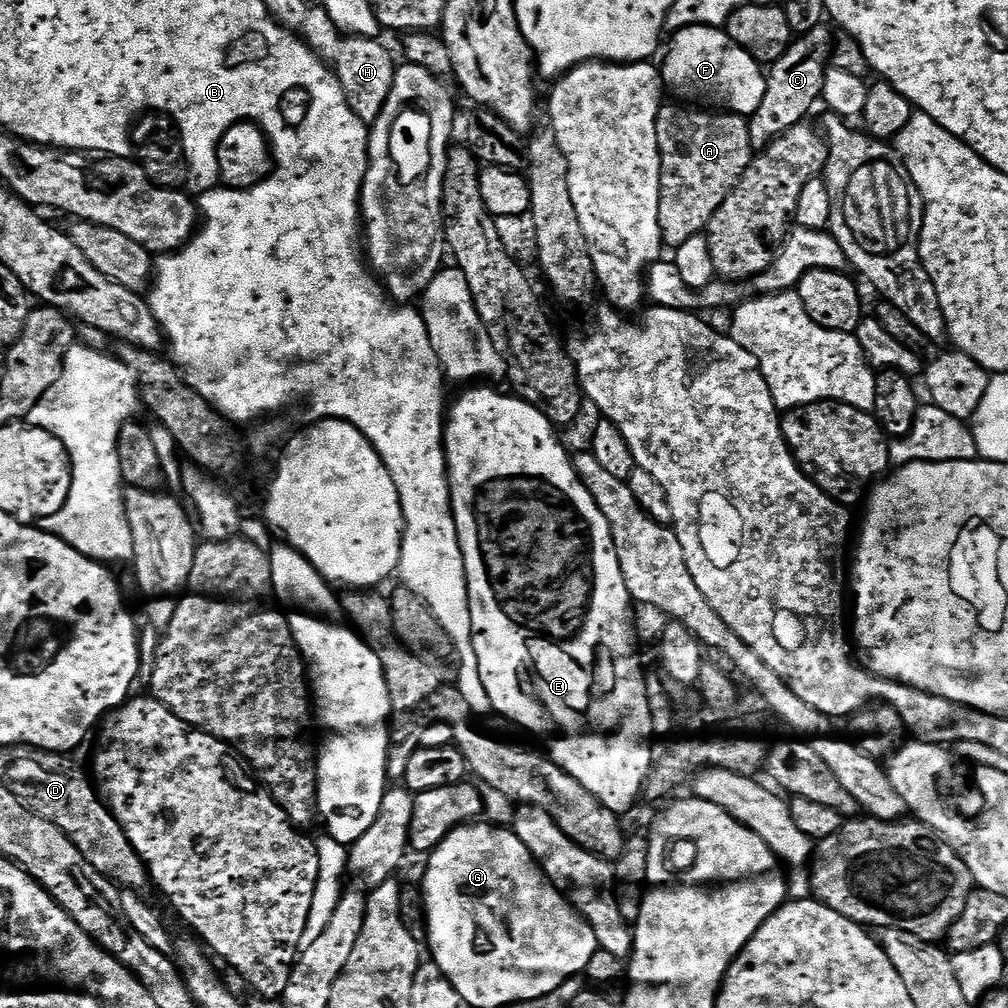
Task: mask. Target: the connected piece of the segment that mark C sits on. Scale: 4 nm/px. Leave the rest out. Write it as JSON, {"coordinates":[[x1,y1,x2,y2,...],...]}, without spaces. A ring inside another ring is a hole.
{"coordinates":[[831,27,815,28,804,36,796,36,786,54,782,54,782,58,770,65,766,72,766,98,762,98,762,106,758,106,758,110,748,120,753,149,763,150,784,135,786,130,790,130,796,124,805,123,807,116,804,115,815,106,816,100,818,104,823,97,824,73,830,67,833,43,834,32]]}

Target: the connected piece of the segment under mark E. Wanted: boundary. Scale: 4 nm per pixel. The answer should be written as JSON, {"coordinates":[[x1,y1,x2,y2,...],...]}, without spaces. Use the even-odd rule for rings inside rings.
{"coordinates":[[468,386,463,389,465,391,457,398,456,401,451,401,450,407,446,412,446,423,444,426,444,457,448,463,448,485,450,486,450,498,452,499,452,513,454,514,454,526,458,530,458,542,462,550,462,562,466,566,466,582,468,583,468,601,470,602,470,622,472,623,472,641,474,642,474,654,478,658,478,674,480,675,478,684,483,692,490,694,490,702,492,703,492,712,499,714,503,719,513,723,517,728,525,733,533,732,536,736,541,736,544,739,546,755,549,760,552,760,559,768,566,770,566,774,570,774,570,778,574,778,578,782,582,782,582,786,586,786,586,790,590,790,590,794,594,794,598,798,598,802,602,802,602,806,606,806,611,812,617,814,625,814,636,804,636,799,641,799,644,791,644,784,648,781,648,775,652,769,654,759,654,748,652,752,652,741,654,735,652,733,651,710,650,702,647,696,646,669,640,665,640,660,636,657,636,632,632,629,632,608,634,609,634,601,632,596,626,590,624,579,622,578,622,566,618,562,618,554,614,546,614,538,610,534,610,522,606,522,606,517,602,515,602,510,598,510,598,502,594,502,594,498,590,494,590,490,586,490,586,486,578,478,576,466,573,457,568,456,566,449,560,445,560,440,556,437,557,429,541,414,540,409,535,404,527,404,525,400,521,400,515,394,507,394,503,396,500,392,495,392,495,387,478,388,480,386]]}

